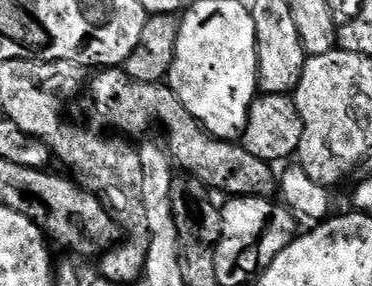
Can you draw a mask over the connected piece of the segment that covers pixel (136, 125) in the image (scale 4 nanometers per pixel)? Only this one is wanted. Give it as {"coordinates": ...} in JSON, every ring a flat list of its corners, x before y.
{"coordinates":[[121,66,106,68,98,71,96,74,98,76,94,80,92,77,88,81,87,93,89,92,89,116,95,123,102,124,102,126,97,126,105,130,116,130,118,133,128,134,130,137,133,137,143,135,152,124,161,123,165,127,166,141,164,140,164,143,167,145,170,161,182,173,201,180,206,188,210,190,218,188,219,191,226,192,224,195,229,198,235,196,264,196,266,198,273,198,278,195,278,173,276,171,272,172,269,169,272,167,266,161,255,158,255,154,251,154,246,150,244,143,215,138,185,109,183,102,179,102,177,95,164,83,148,84,147,82,136,81,135,78,129,77,124,67]]}

